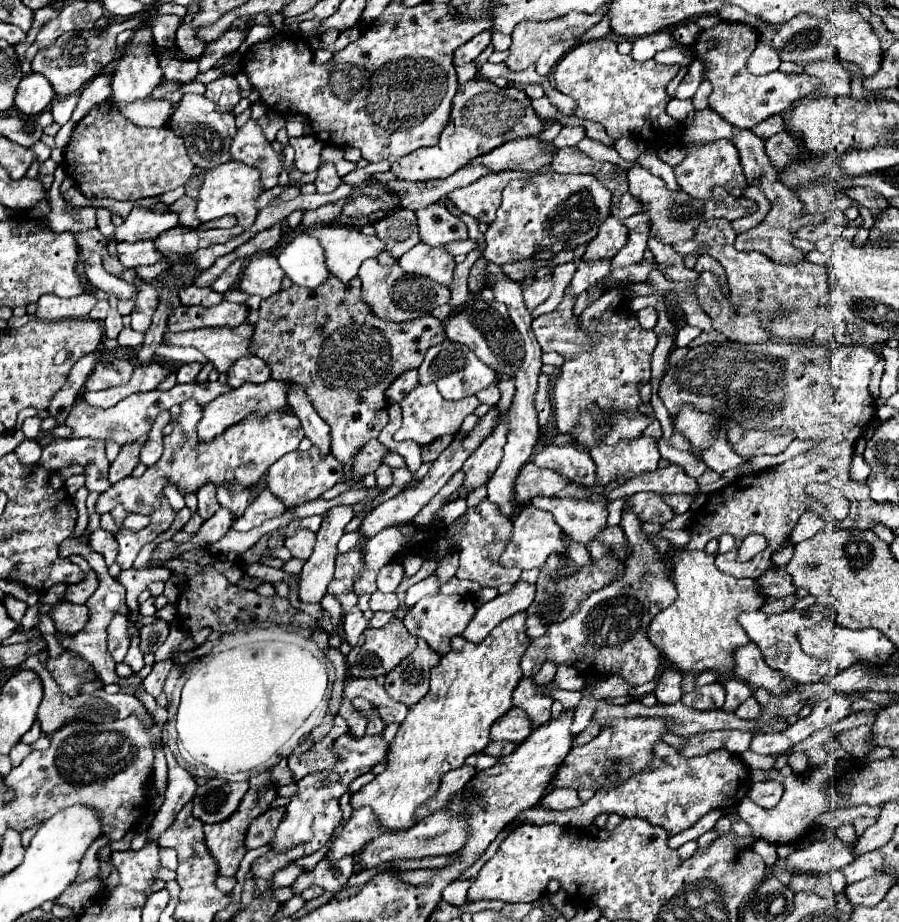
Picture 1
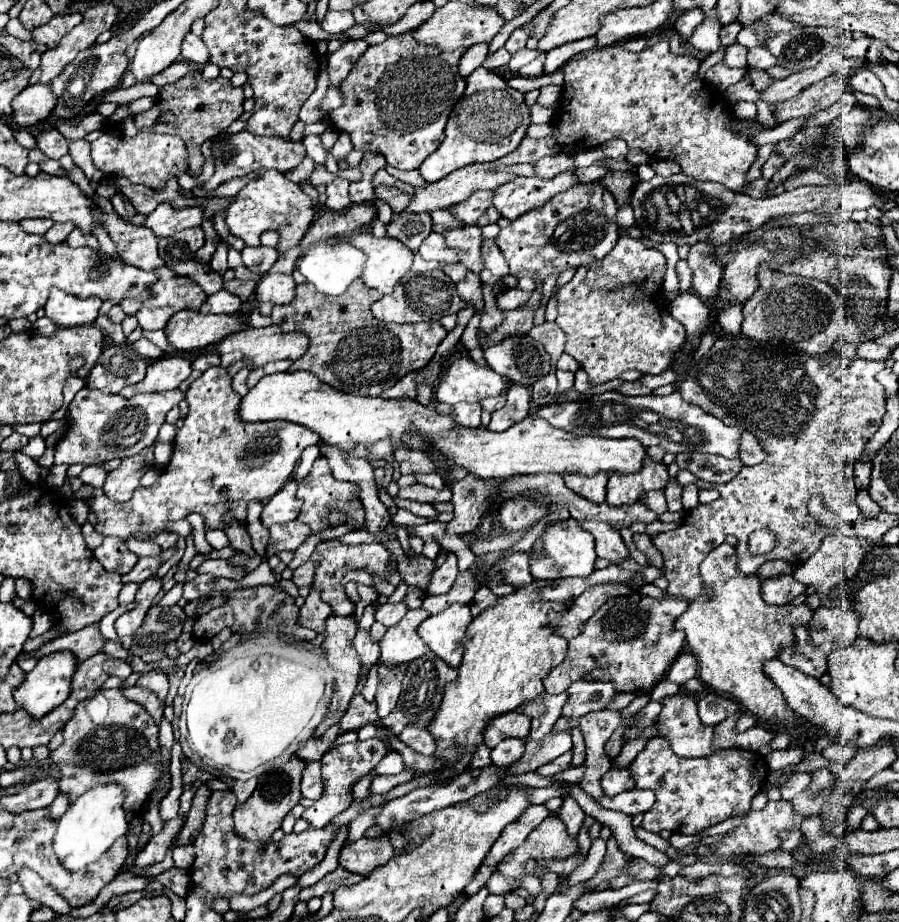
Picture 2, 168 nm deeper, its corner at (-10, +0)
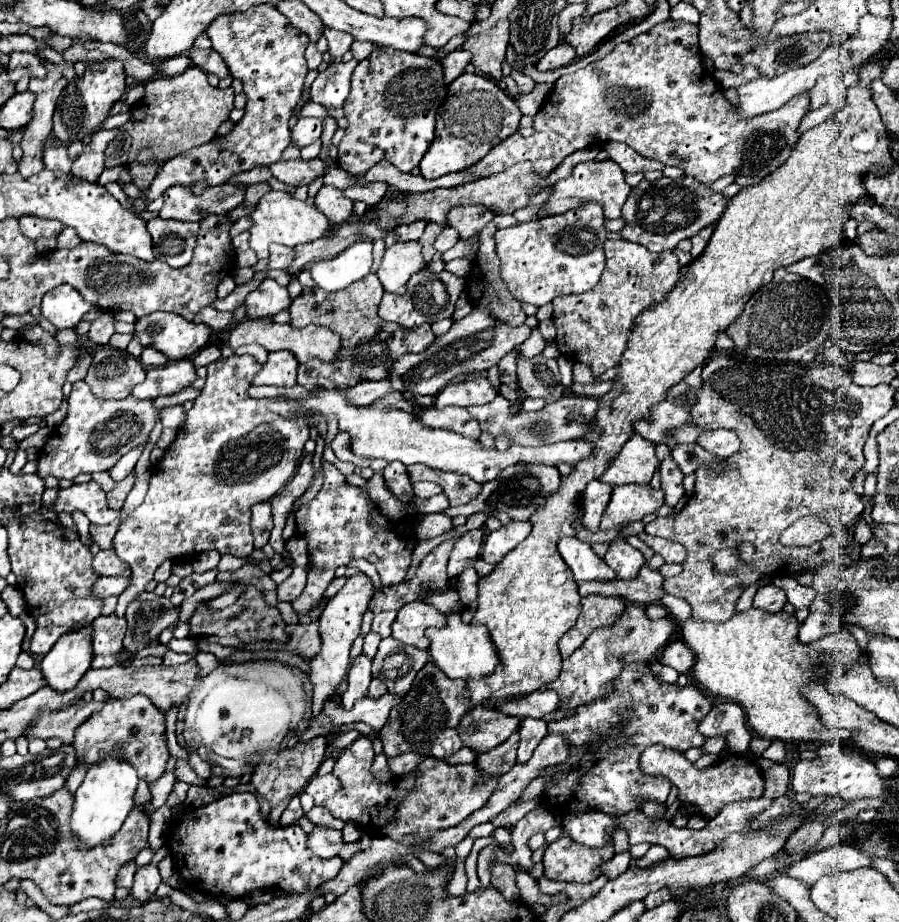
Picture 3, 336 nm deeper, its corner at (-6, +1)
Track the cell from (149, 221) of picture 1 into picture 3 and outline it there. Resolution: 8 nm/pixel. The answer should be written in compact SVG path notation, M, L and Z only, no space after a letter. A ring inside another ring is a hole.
M219 184L207 186L201 194L191 192L187 186L171 186L165 190L165 204L159 212L161 218L175 218L181 222L199 222L203 216L227 214L237 208L245 198L245 184Z

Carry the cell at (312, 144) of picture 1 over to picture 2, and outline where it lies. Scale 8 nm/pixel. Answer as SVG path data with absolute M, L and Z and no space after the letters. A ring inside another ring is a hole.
M307 135L307 137L303 139L303 145L305 145L305 149L307 149L307 155L309 155L315 163L325 165L327 149L323 147L323 143L321 143L321 137L319 137L319 135Z

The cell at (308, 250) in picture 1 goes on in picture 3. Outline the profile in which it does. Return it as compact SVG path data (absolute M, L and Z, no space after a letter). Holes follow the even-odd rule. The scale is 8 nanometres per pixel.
M363 240L351 244L333 260L313 262L307 268L315 284L327 292L337 292L347 288L349 284L365 278L373 264L373 242Z

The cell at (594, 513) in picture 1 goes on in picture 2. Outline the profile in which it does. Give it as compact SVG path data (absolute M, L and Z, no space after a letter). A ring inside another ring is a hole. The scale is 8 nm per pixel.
M579 521L581 529L587 529L595 537L597 557L605 557L611 563L619 563L629 555L619 531L611 529L611 525L601 521Z

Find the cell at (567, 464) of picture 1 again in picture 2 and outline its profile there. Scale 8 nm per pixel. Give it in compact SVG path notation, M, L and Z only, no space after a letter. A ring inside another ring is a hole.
M563 473L565 485L579 493L581 497L587 497L589 501L605 501L605 485L607 485L607 473L597 473L595 477L579 475L579 473Z

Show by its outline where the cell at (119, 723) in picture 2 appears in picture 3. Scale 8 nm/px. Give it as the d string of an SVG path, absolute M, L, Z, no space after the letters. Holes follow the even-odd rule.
M131 696L125 700L111 698L105 702L103 710L95 712L77 728L73 746L77 750L77 758L87 760L87 768L103 756L123 756L135 764L139 778L155 782L165 772L169 760L165 732L165 714L147 696Z

